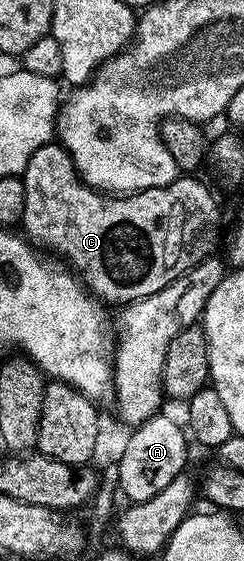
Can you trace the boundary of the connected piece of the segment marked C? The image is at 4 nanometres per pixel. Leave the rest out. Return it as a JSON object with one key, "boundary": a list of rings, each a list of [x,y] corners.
{"boundary":[[[46,143],[28,161],[28,169],[20,176],[24,181],[24,217],[20,227],[35,248],[65,261],[82,280],[87,291],[103,304],[135,303],[152,293],[160,293],[179,279],[189,267],[213,256],[218,247],[218,203],[198,177],[179,177],[167,187],[136,191],[133,195],[115,197],[95,191],[83,183],[72,157],[61,143]]]}

